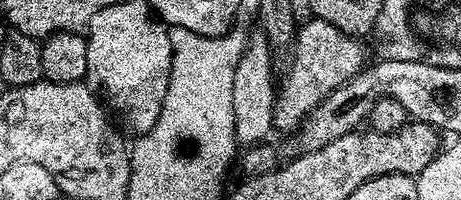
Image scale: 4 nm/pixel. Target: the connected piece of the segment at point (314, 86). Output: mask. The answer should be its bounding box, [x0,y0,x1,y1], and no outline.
[274,18,344,134]

